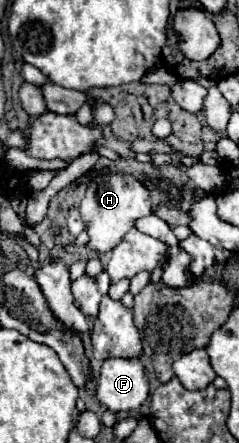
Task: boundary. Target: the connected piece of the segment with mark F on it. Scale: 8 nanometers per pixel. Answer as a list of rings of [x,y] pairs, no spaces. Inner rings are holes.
[[[108,358],[96,386],[98,400],[112,412],[138,410],[148,398],[148,376],[140,358]]]

